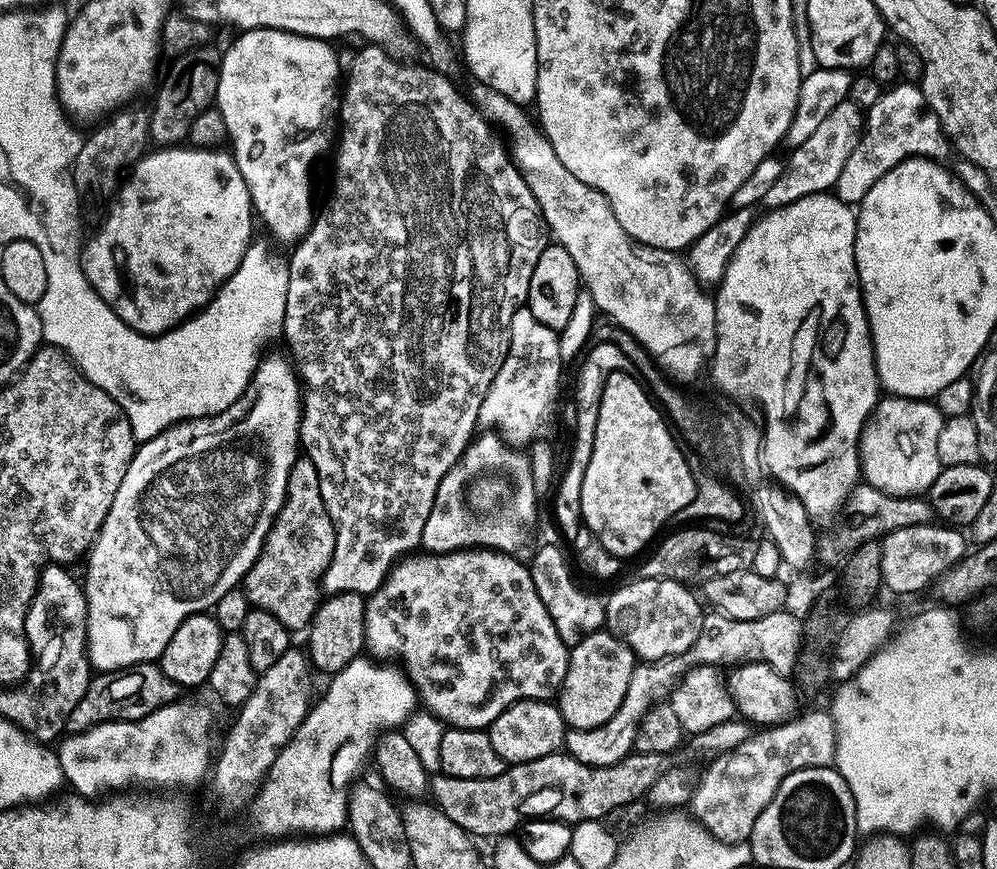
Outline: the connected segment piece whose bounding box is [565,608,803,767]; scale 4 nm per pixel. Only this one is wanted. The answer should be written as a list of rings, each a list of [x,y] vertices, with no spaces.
[[[780,609],[758,619],[732,619],[712,610],[705,613],[702,629],[689,650],[666,659],[639,663],[626,690],[626,697],[615,714],[600,727],[569,729],[565,733],[567,753],[588,767],[608,767],[618,764],[635,747],[637,732],[652,707],[665,703],[681,678],[700,665],[712,667],[728,664],[759,663],[770,665],[780,675],[791,675],[795,671],[803,623],[787,609]]]

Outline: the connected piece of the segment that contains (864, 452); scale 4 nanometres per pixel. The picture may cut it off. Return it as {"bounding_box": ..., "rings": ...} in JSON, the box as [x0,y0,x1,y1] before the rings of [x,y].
{"bounding_box":[860,394,945,496],"rings":[[[888,394],[877,400],[876,409],[860,437],[863,479],[888,495],[918,496],[927,493],[942,467],[938,458],[938,434],[945,419],[931,399],[911,400]]]}

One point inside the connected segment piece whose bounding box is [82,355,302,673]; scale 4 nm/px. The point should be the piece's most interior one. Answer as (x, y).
(198, 500)

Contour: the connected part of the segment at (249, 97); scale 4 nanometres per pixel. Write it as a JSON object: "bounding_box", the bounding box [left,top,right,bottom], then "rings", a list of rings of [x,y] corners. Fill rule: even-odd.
{"bounding_box":[215,28,342,242],"rings":[[[250,28],[239,33],[240,36],[224,52],[224,61],[220,63],[220,81],[216,91],[215,107],[219,108],[222,118],[226,118],[226,130],[230,141],[230,151],[236,157],[236,165],[250,190],[252,207],[255,215],[264,219],[264,224],[273,232],[271,235],[285,236],[291,242],[299,241],[300,237],[308,233],[308,227],[314,219],[312,208],[312,163],[329,148],[334,140],[334,133],[338,128],[338,85],[342,80],[342,64],[336,61],[336,52],[327,40],[319,40],[313,36],[299,36],[293,32],[283,32],[273,28]]]}

